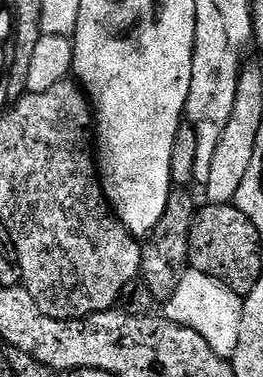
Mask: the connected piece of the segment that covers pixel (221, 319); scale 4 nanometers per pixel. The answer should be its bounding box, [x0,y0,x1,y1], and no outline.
[165,269,243,359]

